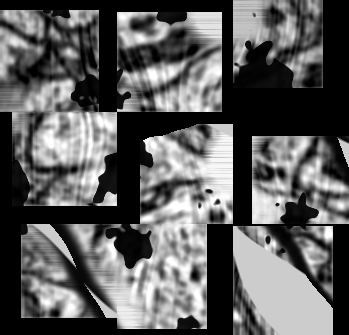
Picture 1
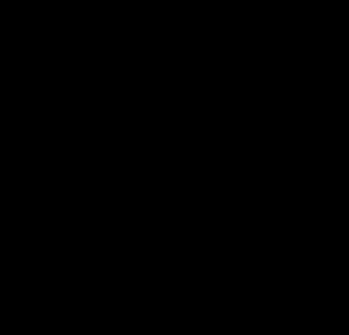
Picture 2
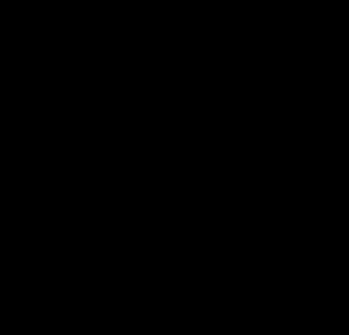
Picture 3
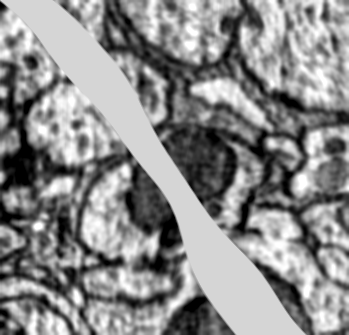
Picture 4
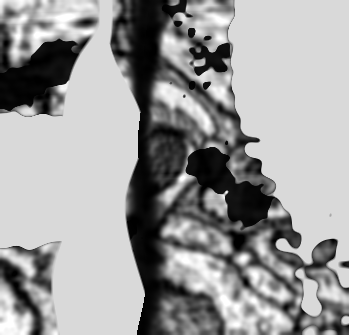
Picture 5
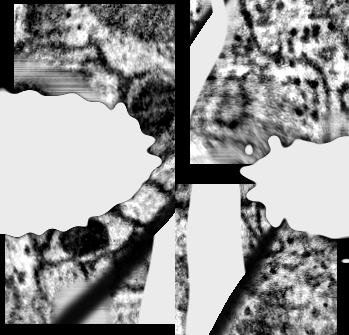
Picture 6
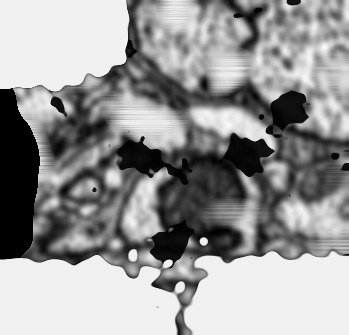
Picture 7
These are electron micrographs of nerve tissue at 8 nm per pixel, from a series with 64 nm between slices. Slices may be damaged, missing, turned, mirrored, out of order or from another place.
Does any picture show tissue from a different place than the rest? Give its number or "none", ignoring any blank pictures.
6

